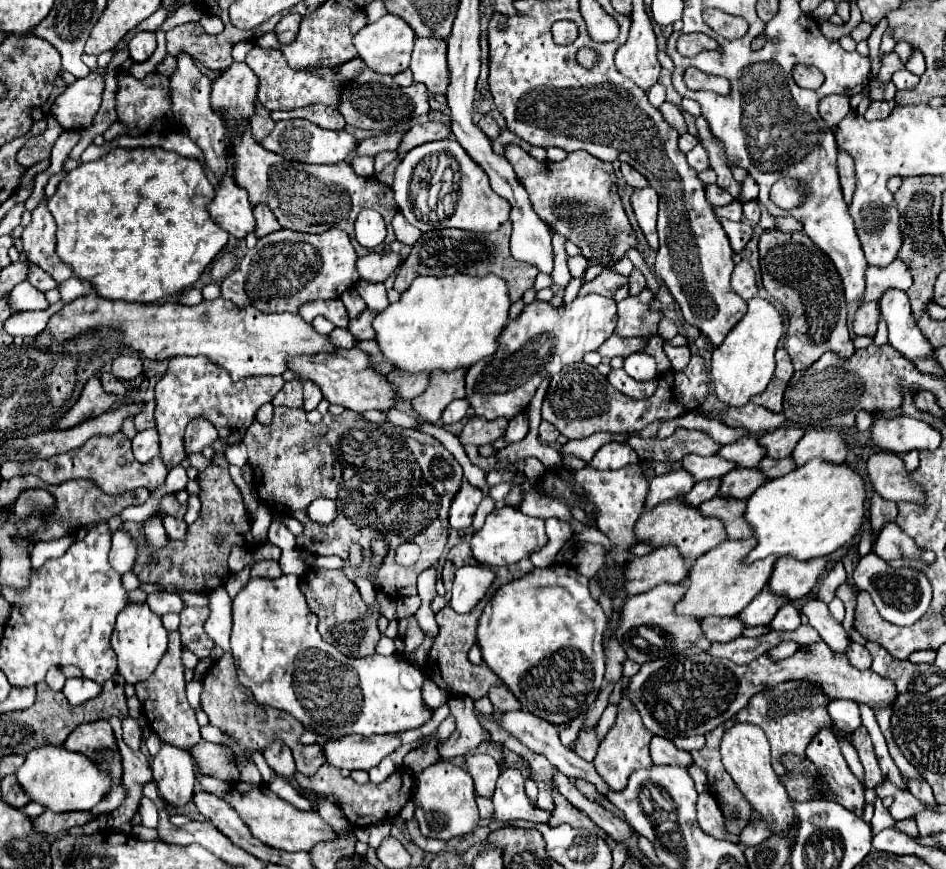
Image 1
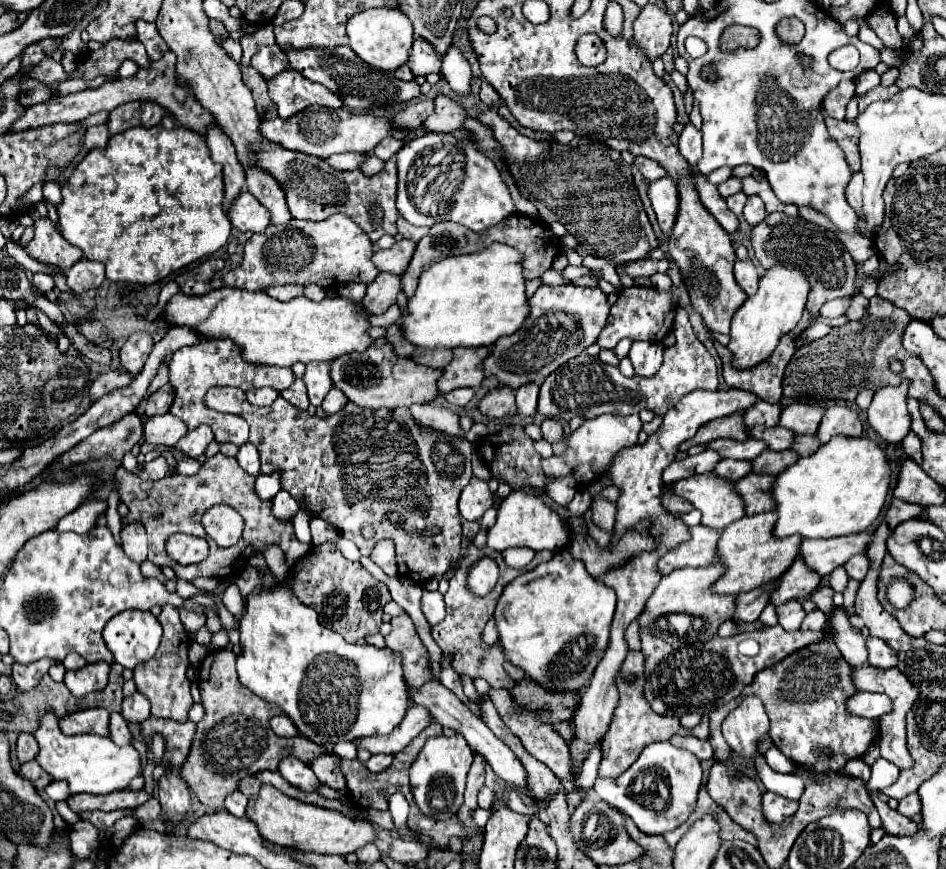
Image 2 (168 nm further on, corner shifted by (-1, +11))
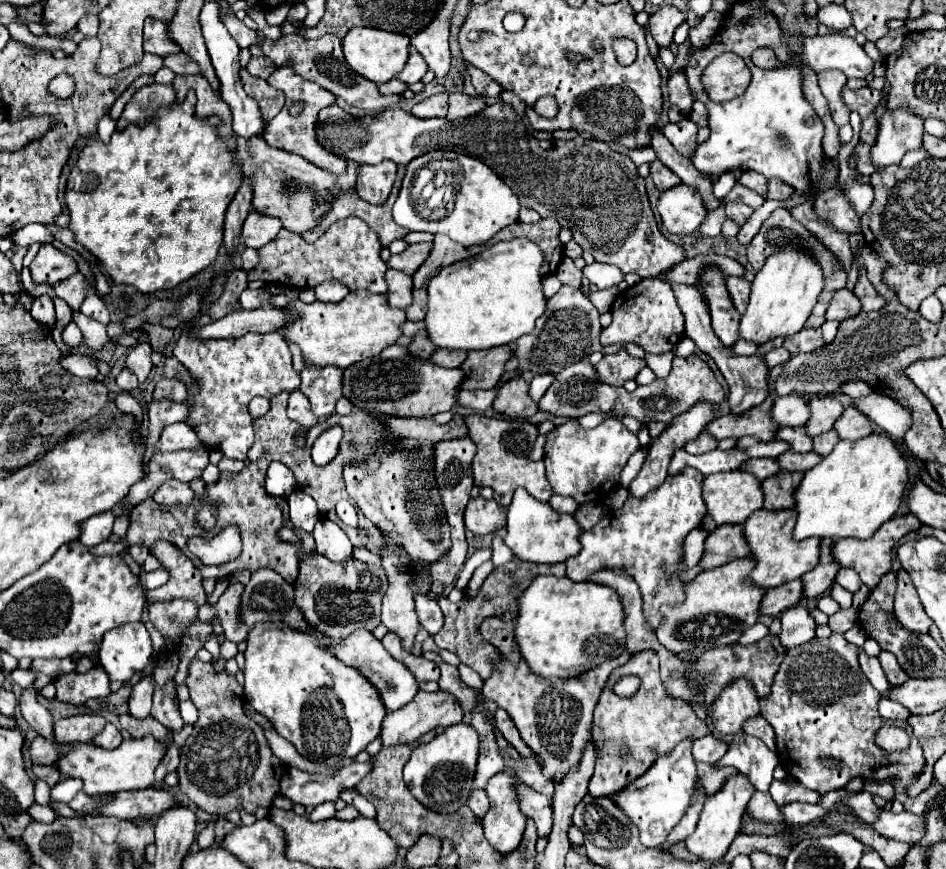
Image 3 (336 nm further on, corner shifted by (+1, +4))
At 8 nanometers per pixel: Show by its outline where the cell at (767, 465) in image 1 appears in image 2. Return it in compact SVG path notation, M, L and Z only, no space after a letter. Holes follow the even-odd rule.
M798 436L798 438L794 440L794 446L792 446L792 450L798 452L800 456L810 456L810 454L814 454L818 448L820 448L820 442L818 442L816 436Z

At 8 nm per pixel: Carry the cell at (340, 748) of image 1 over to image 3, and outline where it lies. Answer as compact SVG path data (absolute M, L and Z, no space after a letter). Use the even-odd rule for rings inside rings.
M420 691L412 703L392 711L386 715L384 719L384 731L382 731L382 747L396 747L396 745L408 745L408 743L414 743L416 739L420 739L422 735L426 735L428 731L432 729L438 729L438 727L450 727L450 725L456 725L460 721L468 719L464 715L464 711L460 709L460 705L456 705L456 699L450 697L448 693L444 691L438 691L438 693L424 693Z

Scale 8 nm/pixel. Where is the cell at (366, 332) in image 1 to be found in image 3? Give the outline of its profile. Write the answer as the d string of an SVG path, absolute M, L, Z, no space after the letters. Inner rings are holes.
M396 269L386 271L388 283L388 307L406 309L412 303L412 277L406 273L398 273Z

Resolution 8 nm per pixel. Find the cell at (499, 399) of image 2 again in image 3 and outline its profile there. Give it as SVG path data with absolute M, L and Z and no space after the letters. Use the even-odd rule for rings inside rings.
M514 377L498 387L492 409L506 419L528 419L538 411L538 405L528 397L528 383L522 377Z

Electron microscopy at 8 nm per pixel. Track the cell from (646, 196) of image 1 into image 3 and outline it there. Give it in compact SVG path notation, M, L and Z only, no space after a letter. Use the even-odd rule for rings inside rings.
M676 185L660 193L658 213L666 231L676 235L690 235L700 227L708 211L692 187Z

